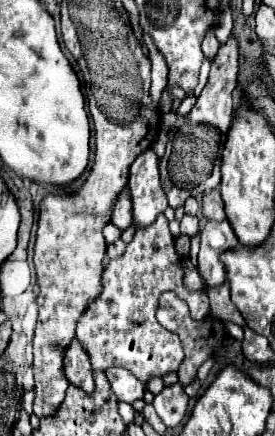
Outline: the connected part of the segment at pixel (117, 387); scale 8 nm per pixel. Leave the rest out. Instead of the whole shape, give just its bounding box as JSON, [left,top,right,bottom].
[106,368,146,404]

